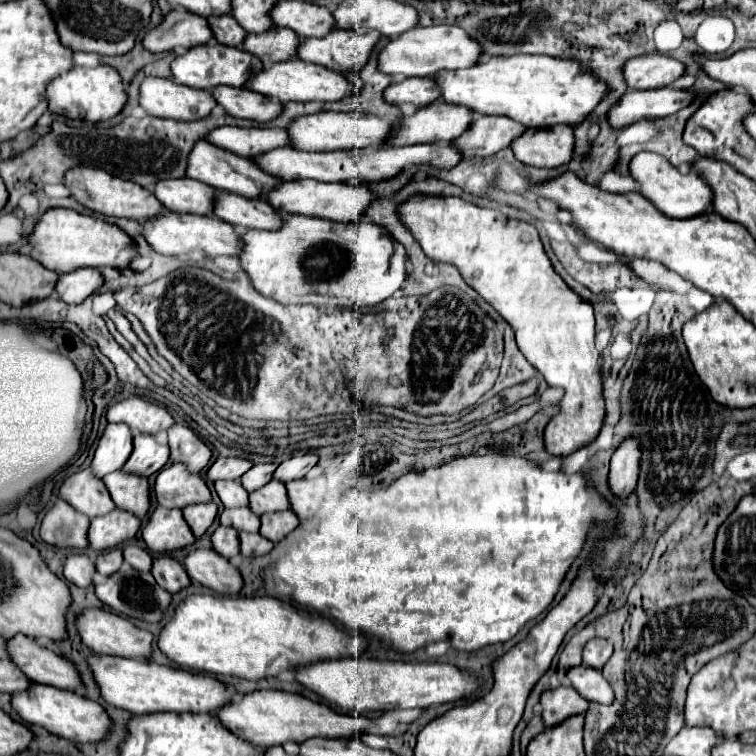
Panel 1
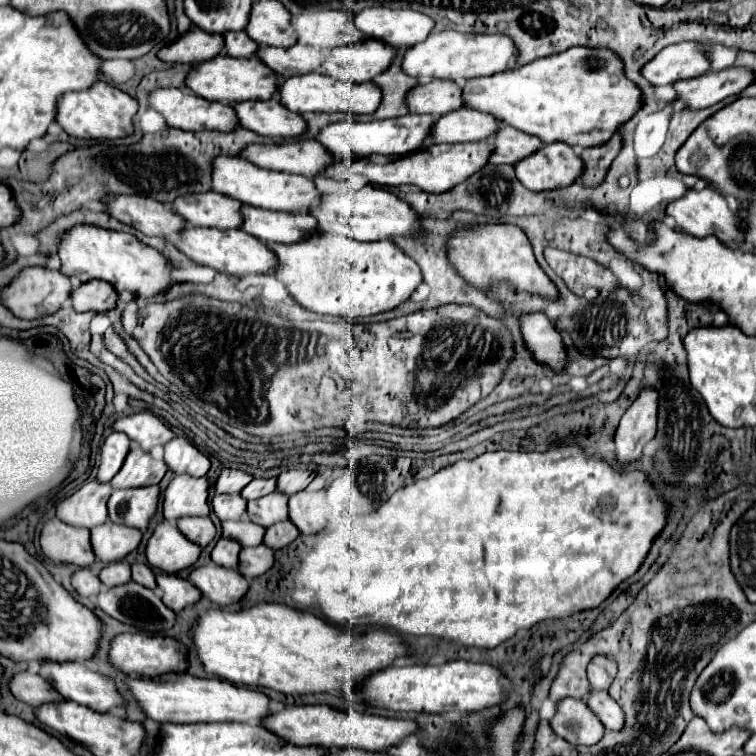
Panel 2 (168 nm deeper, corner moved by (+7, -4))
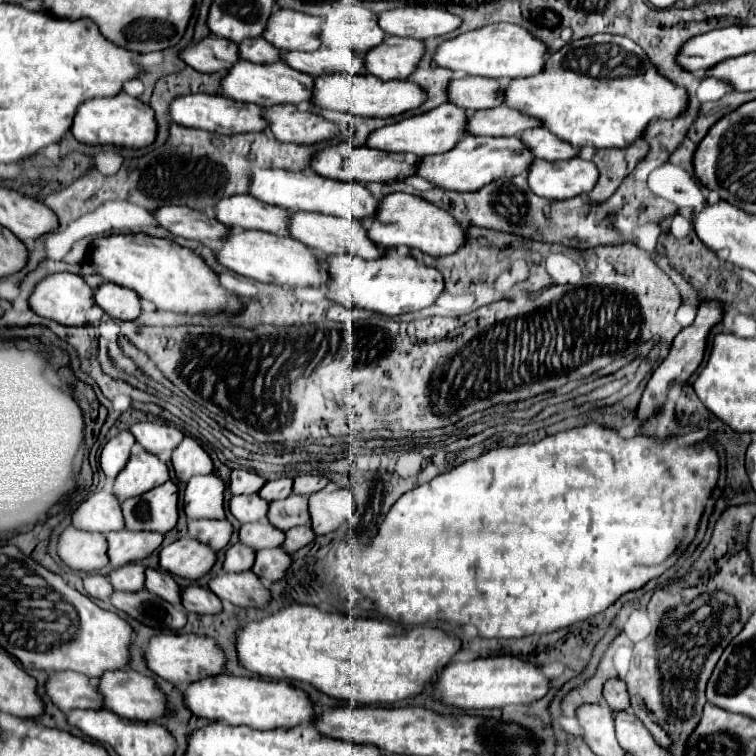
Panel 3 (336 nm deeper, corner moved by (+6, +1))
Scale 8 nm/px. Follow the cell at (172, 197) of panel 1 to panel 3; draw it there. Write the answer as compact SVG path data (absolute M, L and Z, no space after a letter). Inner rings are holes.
M241 194L221 198L213 206L213 214L221 224L229 228L249 228L271 234L285 234L285 220L289 212L279 206L265 204L249 194Z

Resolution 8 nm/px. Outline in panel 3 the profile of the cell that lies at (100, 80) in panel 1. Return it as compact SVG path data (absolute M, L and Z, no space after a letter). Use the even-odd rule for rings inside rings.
M119 92L107 98L85 100L77 108L71 132L83 144L115 144L127 148L143 148L155 140L157 124L155 114L147 104L143 104L133 96L127 96L125 92Z

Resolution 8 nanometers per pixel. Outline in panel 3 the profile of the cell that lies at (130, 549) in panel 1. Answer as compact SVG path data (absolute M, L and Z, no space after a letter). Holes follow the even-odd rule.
M147 568L145 570L145 588L149 592L157 594L159 598L165 598L167 602L179 604L179 584L173 580L173 576L169 572Z

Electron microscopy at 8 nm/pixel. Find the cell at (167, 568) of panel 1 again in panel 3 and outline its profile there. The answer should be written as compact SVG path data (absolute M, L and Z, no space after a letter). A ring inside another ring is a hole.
M183 586L181 588L181 604L187 612L195 614L217 614L221 612L221 602L211 590L201 586Z

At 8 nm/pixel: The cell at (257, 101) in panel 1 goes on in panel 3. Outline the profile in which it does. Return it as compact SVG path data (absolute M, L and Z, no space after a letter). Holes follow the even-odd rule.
M275 104L263 110L273 136L281 142L315 144L339 134L339 128L313 112L301 112L295 104Z

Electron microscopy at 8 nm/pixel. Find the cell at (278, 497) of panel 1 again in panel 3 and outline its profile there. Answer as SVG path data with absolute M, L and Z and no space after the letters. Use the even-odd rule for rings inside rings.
M289 494L289 498L271 500L267 510L267 520L279 530L289 530L299 524L309 524L307 496Z

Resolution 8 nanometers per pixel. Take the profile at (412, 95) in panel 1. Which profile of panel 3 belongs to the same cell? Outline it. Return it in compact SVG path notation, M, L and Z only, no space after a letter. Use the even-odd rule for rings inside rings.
M481 76L453 78L447 86L447 100L455 102L463 110L475 112L481 108L493 108L503 102L503 90L497 80Z

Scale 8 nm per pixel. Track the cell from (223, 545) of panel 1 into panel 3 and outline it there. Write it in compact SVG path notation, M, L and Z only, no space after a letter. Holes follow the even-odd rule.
M241 542L229 544L223 550L223 554L225 554L225 560L223 560L225 572L245 572L245 570L251 570L251 566L255 562L255 550Z

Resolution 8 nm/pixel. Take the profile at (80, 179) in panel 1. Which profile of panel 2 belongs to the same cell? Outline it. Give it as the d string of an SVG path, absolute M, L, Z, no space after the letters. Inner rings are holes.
M116 197L106 199L108 213L118 221L142 231L144 235L168 237L184 231L186 221L170 205L150 197Z

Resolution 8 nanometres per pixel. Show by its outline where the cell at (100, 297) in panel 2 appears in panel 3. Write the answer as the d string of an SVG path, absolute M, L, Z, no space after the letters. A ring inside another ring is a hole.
M105 282L95 288L95 304L111 318L135 320L141 312L139 296L123 286Z

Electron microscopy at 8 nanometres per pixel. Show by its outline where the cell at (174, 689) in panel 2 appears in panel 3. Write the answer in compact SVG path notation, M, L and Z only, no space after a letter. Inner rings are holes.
M227 674L197 680L181 690L185 706L199 718L219 720L227 724L245 724L261 730L291 728L301 722L313 720L311 702L305 692L289 686L287 682L267 682L259 678L237 678Z

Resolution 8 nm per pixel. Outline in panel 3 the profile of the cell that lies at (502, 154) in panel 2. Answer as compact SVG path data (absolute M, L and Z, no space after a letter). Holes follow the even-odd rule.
M539 126L537 130L525 130L525 134L521 134L521 142L527 146L527 150L531 150L531 154L535 154L535 158L563 160L579 154L577 148L559 140L543 126Z

